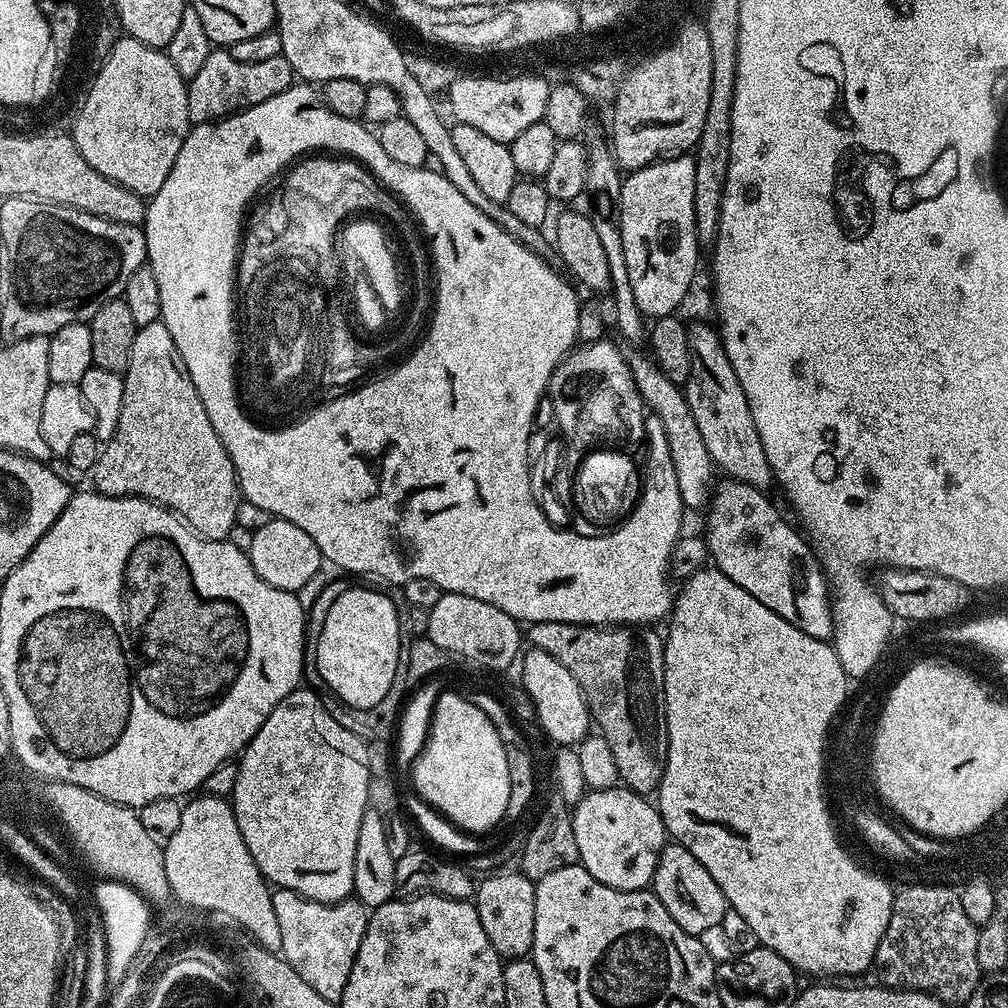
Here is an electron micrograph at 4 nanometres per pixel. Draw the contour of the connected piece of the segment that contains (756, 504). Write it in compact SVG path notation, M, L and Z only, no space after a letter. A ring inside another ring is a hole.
M741 480L721 481L715 485L707 509L706 539L711 563L726 578L742 586L746 594L754 594L762 606L770 606L774 614L786 618L790 626L810 634L810 638L831 641L834 617L830 581L809 541L784 521L783 514L761 489Z

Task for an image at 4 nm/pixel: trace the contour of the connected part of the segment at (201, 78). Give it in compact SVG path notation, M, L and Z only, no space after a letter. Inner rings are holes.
M220 46L213 47L198 74L187 81L188 123L195 126L222 120L250 106L258 106L258 102L266 102L266 98L274 98L274 94L282 94L282 90L292 87L293 83L292 67L283 54L267 62L237 62L231 51Z

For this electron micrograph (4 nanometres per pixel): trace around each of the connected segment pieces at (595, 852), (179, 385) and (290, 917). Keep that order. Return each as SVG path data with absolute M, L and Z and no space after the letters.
M615 786L596 791L585 791L571 809L575 841L578 846L579 863L598 882L619 892L643 892L649 887L656 873L658 858L666 843L664 820L660 817L659 807L641 793L623 786Z
M162 322L137 328L134 346L130 350L127 372L123 373L124 393L117 429L100 449L100 457L90 471L91 487L103 496L141 496L176 513L189 528L206 540L227 540L237 527L236 515L242 502L240 484L236 480L234 462L222 446L210 418L206 418L206 406L194 390L194 382L170 338L170 330Z
M276 888L272 901L278 927L282 930L282 959L295 970L298 978L302 978L302 982L306 982L306 986L314 989L314 994L339 1002L346 990L346 978L350 978L358 946L362 946L362 934L366 934L369 909L355 898L323 904L285 888Z

